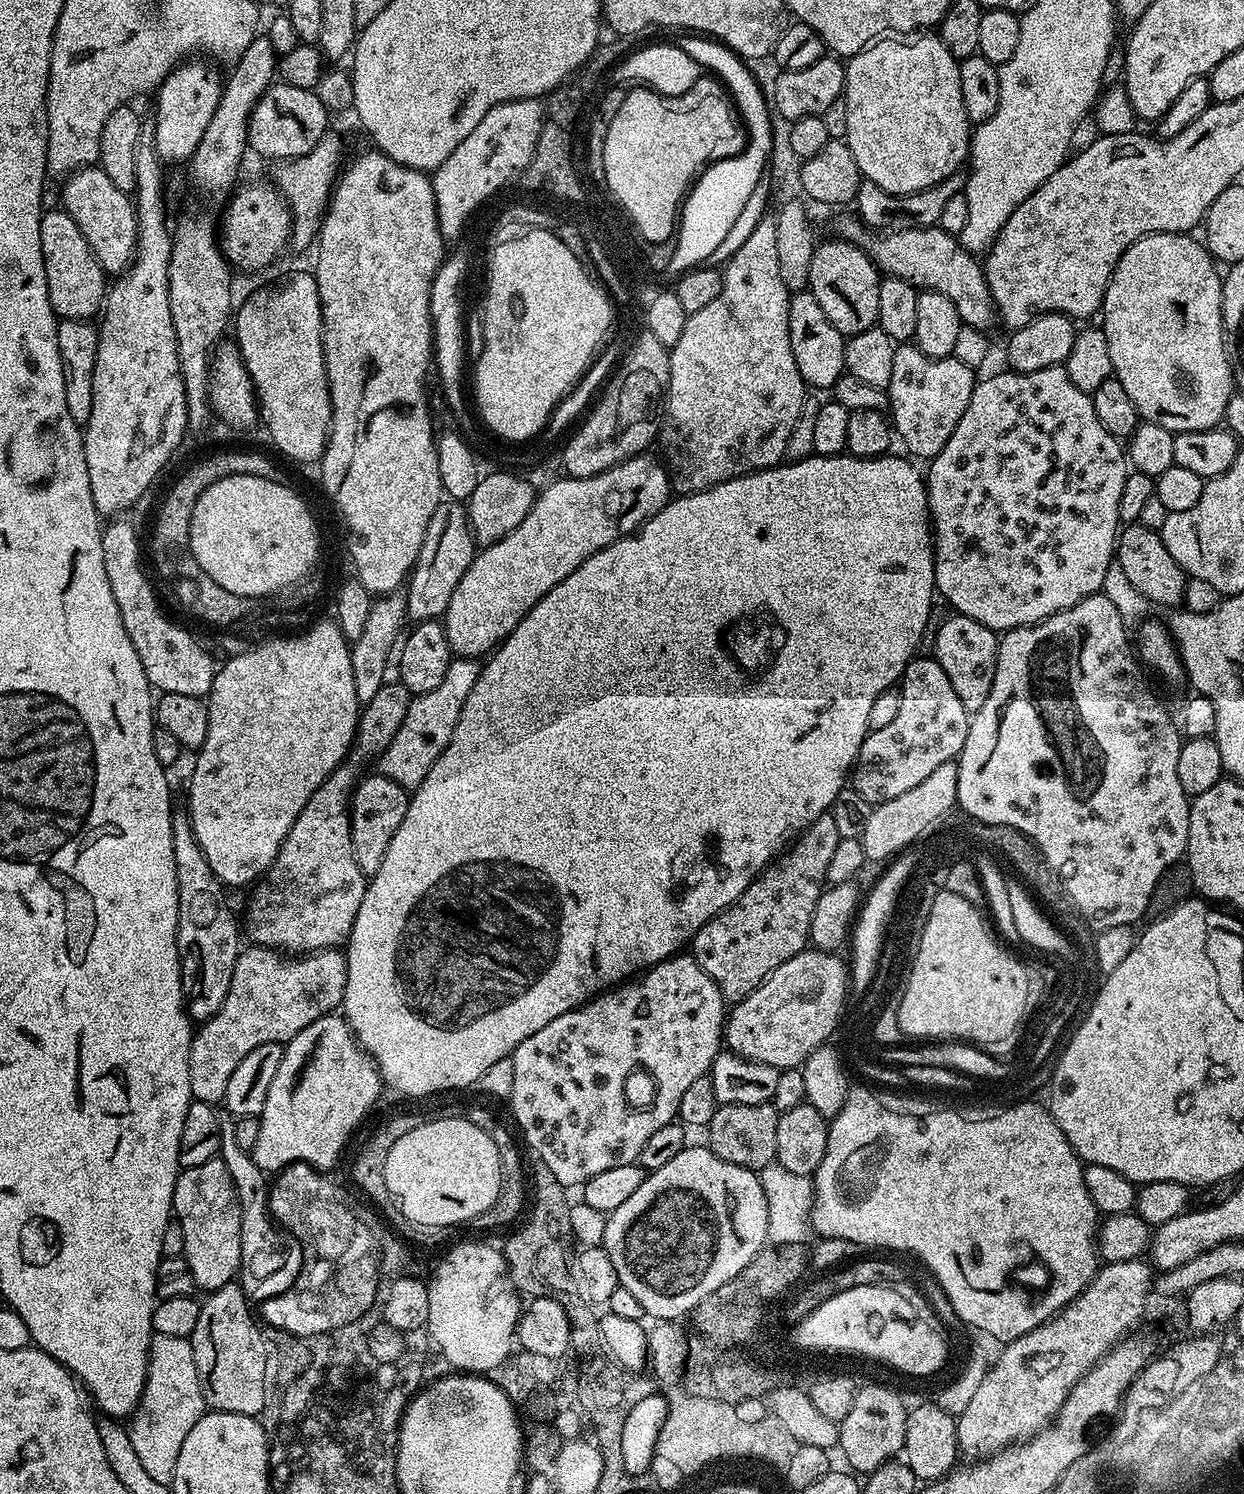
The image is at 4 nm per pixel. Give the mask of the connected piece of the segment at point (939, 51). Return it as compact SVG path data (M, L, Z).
M920 34L912 39L881 38L847 61L844 69L844 95L842 97L846 106L846 130L848 131L846 143L854 154L854 162L858 162L860 174L864 180L874 182L882 190L891 192L893 196L909 196L911 192L921 192L955 175L963 164L965 167L970 156L970 121L966 114L966 106L962 106L962 82L958 82L959 69L959 63L952 57L950 50L946 50L946 46L936 34Z

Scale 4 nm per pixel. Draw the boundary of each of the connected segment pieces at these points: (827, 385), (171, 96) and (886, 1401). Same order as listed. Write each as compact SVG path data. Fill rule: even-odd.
M811 290L791 293L788 301L788 329L790 330L790 350L794 350L794 362L798 362L798 374L802 374L809 389L831 389L836 379L845 375L844 341L845 337L826 318L826 310L818 306Z
M184 62L172 69L172 73L160 83L154 99L157 108L156 153L161 161L191 160L198 142L202 142L202 130L206 130L214 110L218 110L221 81L216 81L216 72L208 64Z
M880 1384L857 1387L854 1406L850 1406L850 1412L838 1424L838 1448L844 1451L844 1460L849 1464L845 1465L853 1473L867 1474L899 1457L904 1450L907 1417L906 1403L894 1389L883 1388Z

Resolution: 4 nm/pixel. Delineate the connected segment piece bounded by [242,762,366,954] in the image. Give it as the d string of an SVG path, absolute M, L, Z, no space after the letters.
M345 762L330 773L318 786L318 790L306 802L302 814L290 826L272 867L266 875L251 889L252 897L248 900L248 909L242 912L242 928L253 945L262 948L274 948L285 954L307 954L320 952L324 948L339 949L347 945L348 935L354 926L354 918L358 918L358 906L362 906L362 898L366 887L364 871L354 858L352 845L352 818L350 801L358 783L358 775Z

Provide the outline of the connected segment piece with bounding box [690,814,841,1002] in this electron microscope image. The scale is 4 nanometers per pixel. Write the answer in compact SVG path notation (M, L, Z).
M830 814L819 816L729 908L706 922L692 937L690 955L714 978L725 1001L746 998L782 962L805 951L810 918L814 918L814 906L826 887L830 858L840 839L834 818Z

